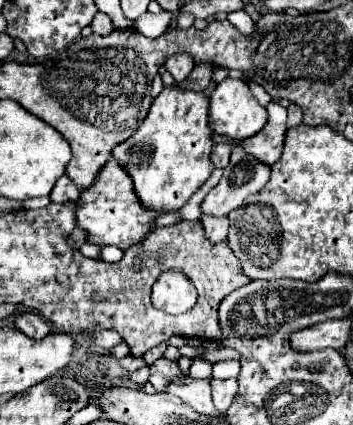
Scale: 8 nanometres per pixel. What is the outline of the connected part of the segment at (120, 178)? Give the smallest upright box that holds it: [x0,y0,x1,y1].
[76,158,160,250]

